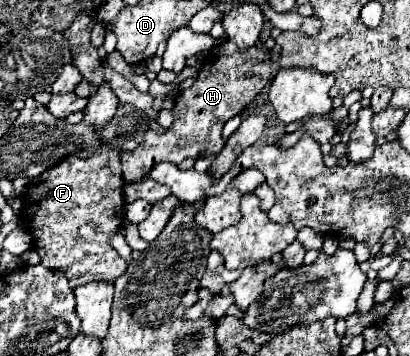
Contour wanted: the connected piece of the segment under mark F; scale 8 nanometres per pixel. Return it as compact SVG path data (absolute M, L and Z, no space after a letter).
M106 83L100 85L96 95L86 105L82 119L98 135L98 149L90 157L82 157L82 153L66 155L56 163L56 167L50 167L42 175L34 177L22 195L24 219L20 217L20 221L24 231L28 231L34 239L32 249L40 255L44 267L62 271L72 289L88 281L114 283L128 267L110 245L110 239L124 223L124 179L118 149L100 137L100 131L104 131L114 119L116 105L118 97Z

